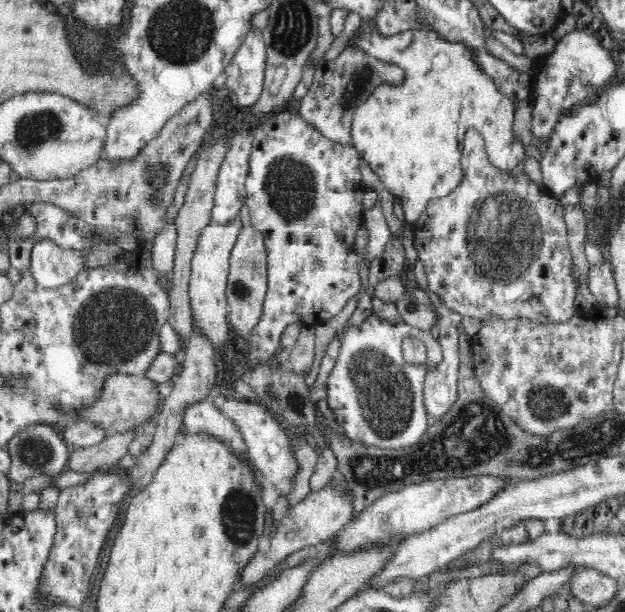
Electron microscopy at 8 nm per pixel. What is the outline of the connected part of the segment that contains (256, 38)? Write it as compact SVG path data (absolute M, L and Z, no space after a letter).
M252 26L245 42L225 68L222 81L233 93L238 108L253 106L263 92L266 46L261 34L261 30Z

